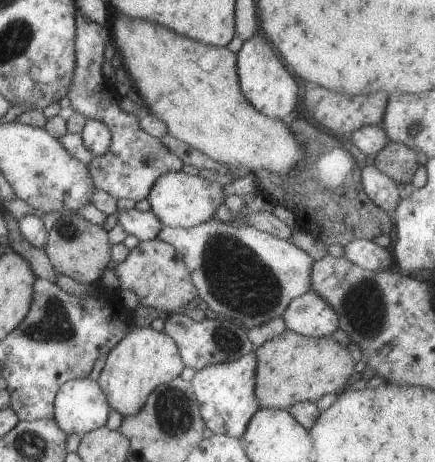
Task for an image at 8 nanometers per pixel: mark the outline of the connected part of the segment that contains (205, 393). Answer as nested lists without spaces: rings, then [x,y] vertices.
[[[253,350],[236,361],[206,366],[197,371],[191,384],[205,426],[214,434],[242,438],[254,413],[260,408],[255,394],[257,355]]]

